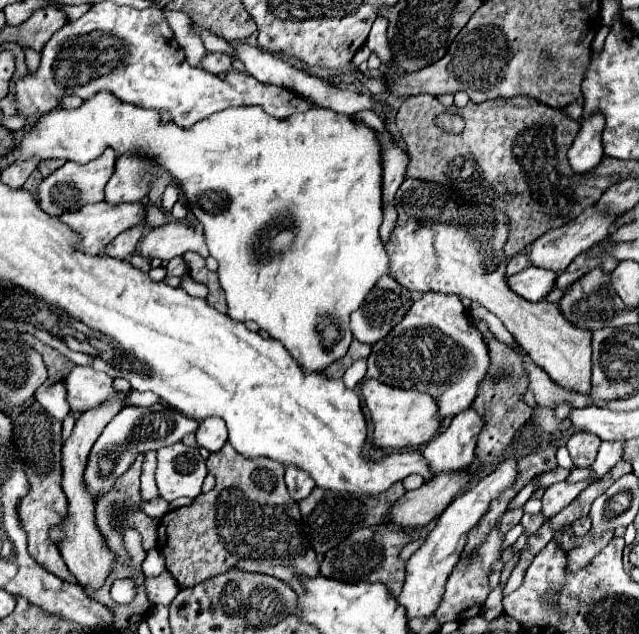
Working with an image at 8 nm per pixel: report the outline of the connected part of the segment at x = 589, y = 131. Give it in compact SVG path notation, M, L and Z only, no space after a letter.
M593 115L589 119L583 119L581 131L577 133L567 159L575 173L589 173L603 157L601 147L601 131L605 127L605 119L601 115Z

